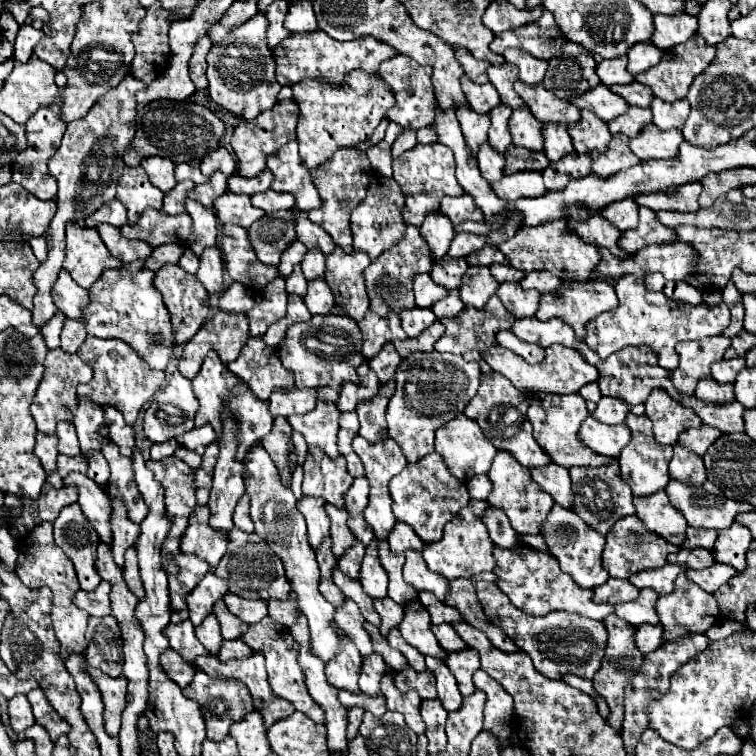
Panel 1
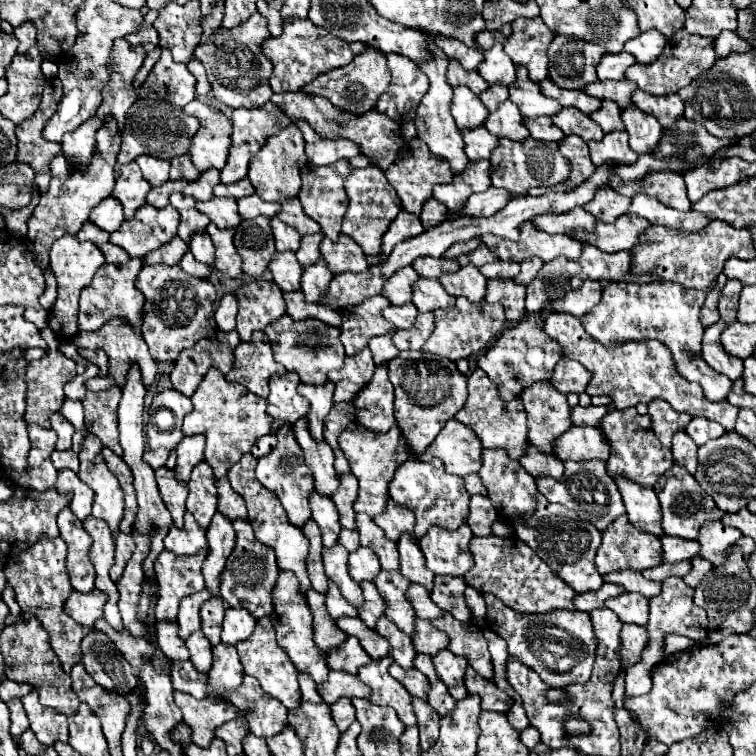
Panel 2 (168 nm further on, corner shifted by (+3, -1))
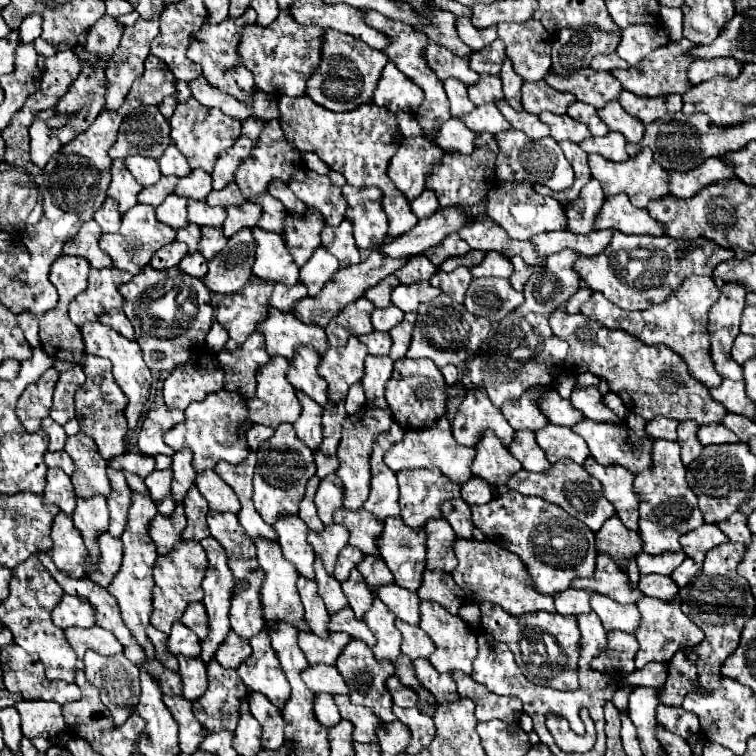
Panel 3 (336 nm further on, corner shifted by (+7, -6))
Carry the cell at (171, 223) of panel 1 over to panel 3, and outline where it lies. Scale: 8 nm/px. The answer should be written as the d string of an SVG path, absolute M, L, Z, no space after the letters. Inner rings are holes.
M136 203L132 209L128 209L122 215L122 225L120 225L120 229L116 233L100 237L100 249L106 251L112 257L116 269L128 271L132 275L138 275L150 263L152 255L160 247L172 243L174 239L176 239L176 231L156 219L152 205L140 205L140 203Z

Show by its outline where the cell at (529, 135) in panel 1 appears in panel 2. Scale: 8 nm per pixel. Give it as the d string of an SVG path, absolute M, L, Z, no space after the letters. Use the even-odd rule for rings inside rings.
M510 100L502 102L498 106L496 112L492 112L488 118L486 118L486 124L484 124L490 134L494 134L496 138L512 138L516 142L524 142L524 138L528 138L528 128L524 126L524 118L518 110L518 106Z

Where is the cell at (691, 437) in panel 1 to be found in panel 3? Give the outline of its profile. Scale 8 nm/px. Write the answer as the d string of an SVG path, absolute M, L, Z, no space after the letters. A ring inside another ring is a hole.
M720 423L700 427L698 439L702 445L720 445L720 443L738 443L740 441L728 427L724 427Z

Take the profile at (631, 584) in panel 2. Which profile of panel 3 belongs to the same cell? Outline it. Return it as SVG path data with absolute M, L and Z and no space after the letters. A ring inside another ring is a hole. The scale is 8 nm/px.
M600 553L596 557L594 575L588 579L574 579L572 587L602 593L622 605L638 603L644 597L636 587L632 587L628 583L628 577L616 567L616 563L612 563L612 559L608 559L608 555L600 555Z

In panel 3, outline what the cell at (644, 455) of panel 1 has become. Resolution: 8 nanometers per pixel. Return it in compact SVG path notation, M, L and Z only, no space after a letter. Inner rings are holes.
M580 421L576 423L576 427L572 427L574 433L578 433L580 437L584 437L584 441L588 443L590 455L602 463L602 465L622 465L632 473L640 473L644 469L648 469L652 465L652 439L650 437L638 437L634 431L630 431L624 423L622 425L614 425L614 423L598 423L598 421Z

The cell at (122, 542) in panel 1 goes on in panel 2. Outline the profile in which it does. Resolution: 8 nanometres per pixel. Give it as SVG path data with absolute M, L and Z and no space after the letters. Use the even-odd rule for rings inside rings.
M86 434L80 450L80 480L94 490L92 516L108 524L112 538L120 532L120 518L124 514L124 494L116 476L106 468L100 456L102 442L94 434Z

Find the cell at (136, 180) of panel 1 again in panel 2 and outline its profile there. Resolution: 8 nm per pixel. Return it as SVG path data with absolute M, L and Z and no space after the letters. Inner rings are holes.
M136 162L116 164L114 178L116 178L116 186L114 186L112 196L122 202L124 216L128 220L140 206L146 204L146 194L150 190L150 186L148 186L148 182L144 182Z

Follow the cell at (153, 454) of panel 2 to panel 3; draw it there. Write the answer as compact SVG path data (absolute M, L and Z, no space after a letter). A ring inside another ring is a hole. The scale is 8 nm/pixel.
M124 453L124 455L118 455L116 459L110 459L108 467L120 469L120 471L132 471L140 477L146 477L150 471L154 471L154 459L140 453Z

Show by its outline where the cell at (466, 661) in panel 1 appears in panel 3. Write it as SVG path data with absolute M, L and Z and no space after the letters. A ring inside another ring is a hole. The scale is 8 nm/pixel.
M416 659L414 661L414 671L416 671L416 679L420 681L422 687L426 687L438 703L450 703L450 701L458 701L458 693L456 693L456 683L450 677L450 673L438 673L428 659Z

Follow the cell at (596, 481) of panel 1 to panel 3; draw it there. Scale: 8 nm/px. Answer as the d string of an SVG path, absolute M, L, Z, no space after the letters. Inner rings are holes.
M562 459L554 465L550 465L550 469L544 473L528 473L522 469L516 475L512 475L512 479L508 479L508 489L514 489L524 495L536 495L536 497L548 499L550 503L564 507L564 511L568 511L568 515L574 515L576 519L586 523L594 533L602 527L602 523L606 519L612 517L612 513L616 513L612 509L612 503L608 503L608 499L604 499L600 481L596 481L592 475L588 475L582 465L572 463L568 459Z

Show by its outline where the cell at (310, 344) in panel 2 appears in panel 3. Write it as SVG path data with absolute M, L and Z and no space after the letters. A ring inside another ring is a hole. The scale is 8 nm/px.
M276 307L268 311L268 319L260 323L258 331L262 331L266 337L266 351L270 357L282 355L286 359L292 359L294 351L300 345L312 345L320 351L320 355L324 355L328 349L328 339L322 327L306 325L286 311L276 311Z

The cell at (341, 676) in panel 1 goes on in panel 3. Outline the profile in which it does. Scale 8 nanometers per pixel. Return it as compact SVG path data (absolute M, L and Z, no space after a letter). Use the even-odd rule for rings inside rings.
M302 575L298 577L298 595L300 595L300 601L302 601L302 607L304 607L304 621L308 623L308 629L326 639L328 637L328 621L330 621L330 615L324 607L324 601L320 599L318 591L316 591L316 583L310 581L310 579L304 579Z

